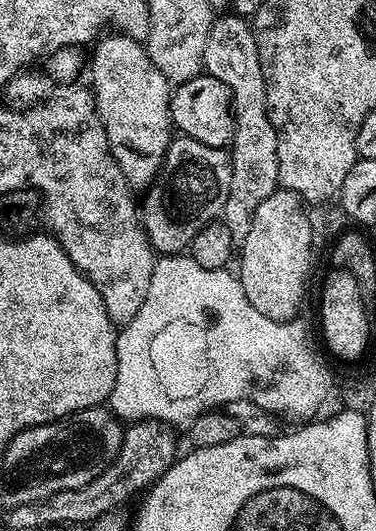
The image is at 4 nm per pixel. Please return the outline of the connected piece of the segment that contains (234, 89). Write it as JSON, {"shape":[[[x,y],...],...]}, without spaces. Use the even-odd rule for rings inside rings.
{"shape":[[[218,16],[214,20],[207,35],[207,47],[203,47],[203,69],[208,76],[227,83],[233,100],[231,191],[227,191],[221,220],[230,232],[234,246],[239,247],[251,231],[259,203],[279,187],[279,147],[277,132],[267,115],[265,76],[253,26],[242,16],[228,16]]]}

